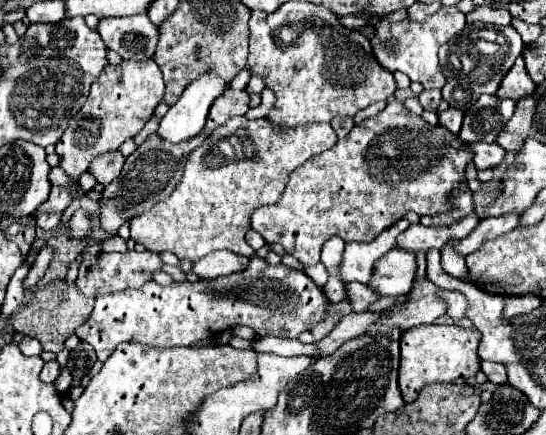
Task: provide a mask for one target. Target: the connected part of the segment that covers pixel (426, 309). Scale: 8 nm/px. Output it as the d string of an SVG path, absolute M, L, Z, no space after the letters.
M417 253L417 261L419 261L419 269L417 269L417 277L415 277L413 297L409 299L409 303L401 311L395 309L393 313L389 313L389 309L385 309L381 319L375 323L375 327L371 327L367 331L369 335L385 333L391 327L399 327L399 329L407 331L415 325L435 323L435 319L439 319L441 315L447 313L447 303L441 297L437 297L439 289L433 283L429 283L427 279L423 279L423 275L425 275L425 255Z

